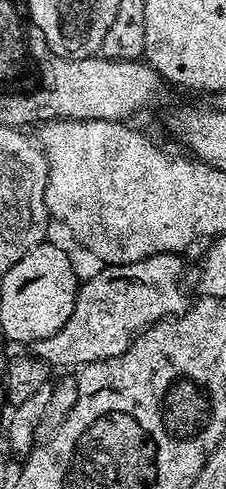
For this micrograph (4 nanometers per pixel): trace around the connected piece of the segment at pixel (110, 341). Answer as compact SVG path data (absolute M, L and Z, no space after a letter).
M162 252L147 260L100 267L100 272L80 283L69 322L57 334L35 341L32 355L53 368L80 368L124 353L146 328L187 311L189 299L183 289L183 258L173 252Z

